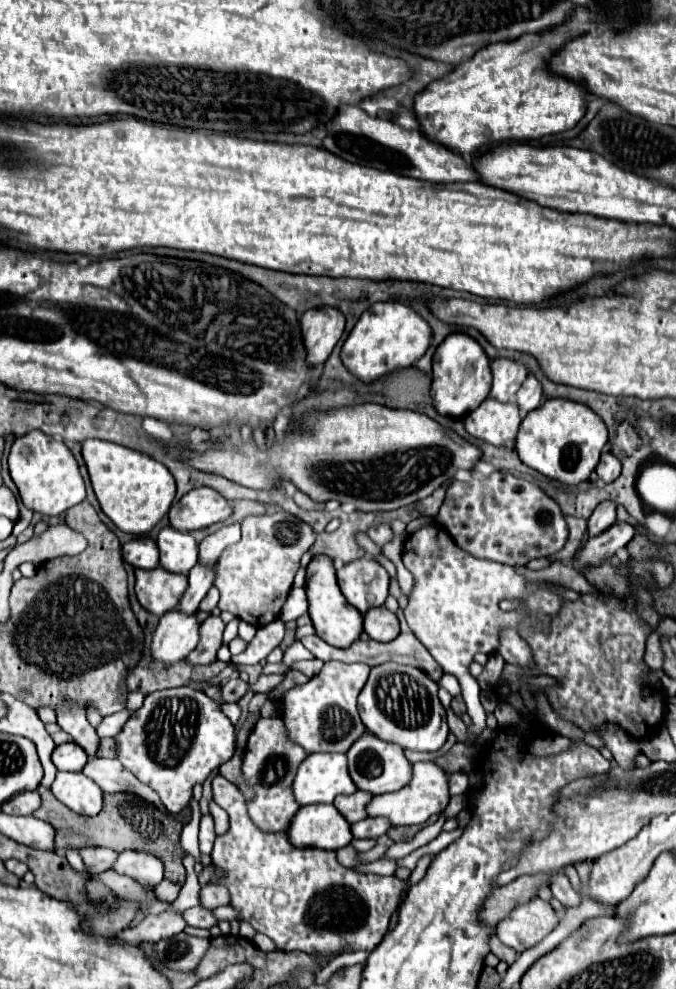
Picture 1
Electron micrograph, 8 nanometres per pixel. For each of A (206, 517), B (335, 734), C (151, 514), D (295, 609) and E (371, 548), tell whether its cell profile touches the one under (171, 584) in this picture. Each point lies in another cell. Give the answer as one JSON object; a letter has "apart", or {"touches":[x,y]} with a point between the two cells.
{"A":"apart","B":"apart","C":"apart","D":"apart","E":"apart"}

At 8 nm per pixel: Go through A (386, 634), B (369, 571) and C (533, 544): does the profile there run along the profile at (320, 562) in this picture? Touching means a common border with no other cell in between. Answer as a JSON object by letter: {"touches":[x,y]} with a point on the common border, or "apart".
{"A":{"touches":[363,622]},"B":{"touches":[345,597]},"C":"apart"}

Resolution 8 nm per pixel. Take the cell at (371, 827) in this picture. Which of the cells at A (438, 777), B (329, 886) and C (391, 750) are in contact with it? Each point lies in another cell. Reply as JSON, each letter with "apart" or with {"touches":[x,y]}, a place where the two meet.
{"A":{"touches":[384,817]},"B":"apart","C":"apart"}

